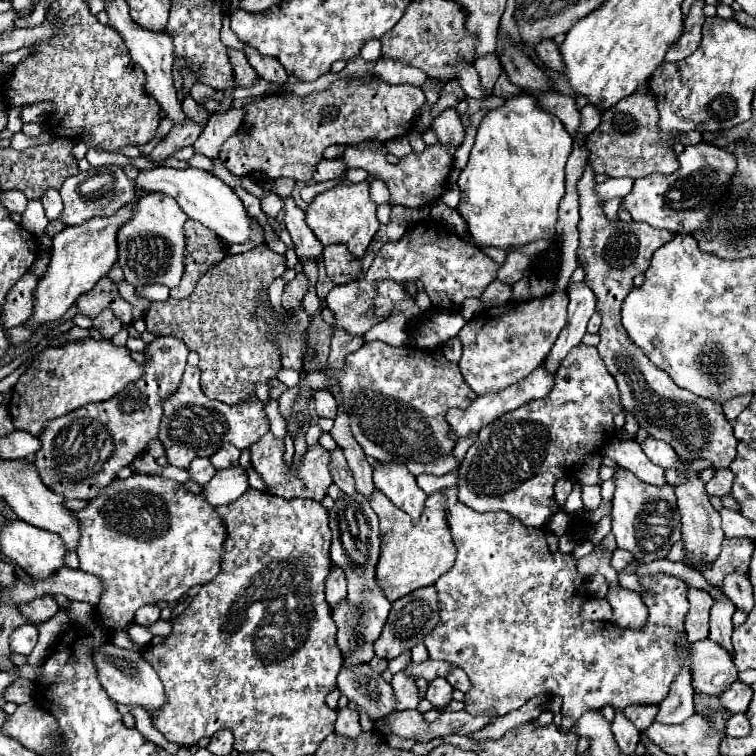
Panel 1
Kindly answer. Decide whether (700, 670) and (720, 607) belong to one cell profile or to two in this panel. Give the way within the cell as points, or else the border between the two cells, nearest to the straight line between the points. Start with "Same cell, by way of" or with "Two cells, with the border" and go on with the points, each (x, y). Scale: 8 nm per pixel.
Two cells, with the border (709, 637), (712, 641), (715, 641), (715, 644), (725, 648), (731, 655), (731, 658), (734, 658)

